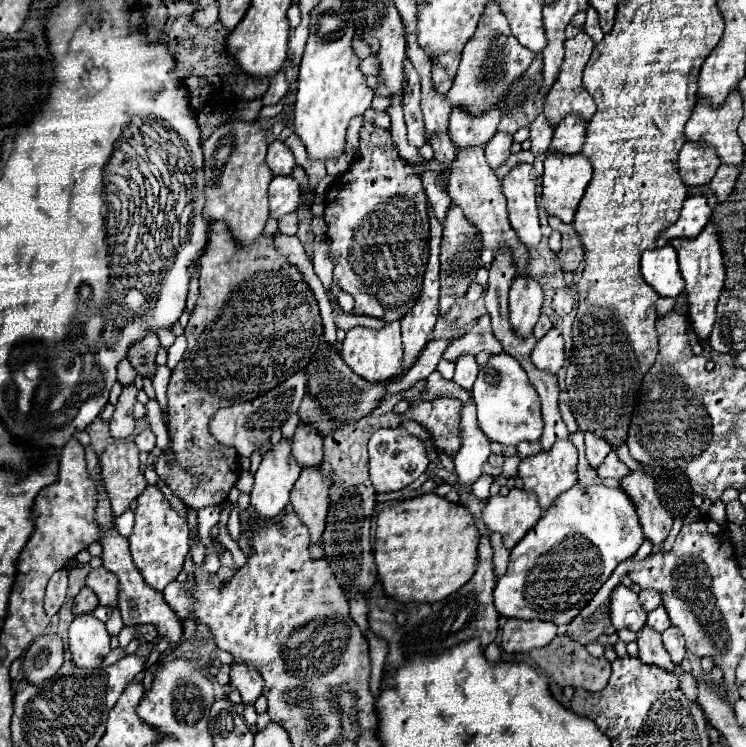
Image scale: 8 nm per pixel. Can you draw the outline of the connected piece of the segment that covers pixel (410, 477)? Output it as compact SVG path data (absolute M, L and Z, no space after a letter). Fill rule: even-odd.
M404 428L376 430L368 442L368 454L370 454L370 480L376 492L396 492L406 488L420 474L424 474L430 464L426 444Z

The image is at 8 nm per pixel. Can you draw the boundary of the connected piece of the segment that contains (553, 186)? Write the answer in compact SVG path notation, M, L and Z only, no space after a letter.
M548 152L544 160L544 192L540 204L546 208L548 214L558 216L562 222L570 224L574 220L574 212L580 204L580 198L592 178L592 164L584 152L578 154L562 154L562 152Z

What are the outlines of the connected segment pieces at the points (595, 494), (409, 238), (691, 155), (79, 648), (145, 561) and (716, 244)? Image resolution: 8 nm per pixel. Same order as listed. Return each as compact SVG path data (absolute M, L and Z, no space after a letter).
M576 484L562 492L538 524L512 548L508 570L494 588L494 606L506 618L568 624L614 568L636 554L642 542L636 508L622 488Z
M364 122L360 128L360 152L354 158L352 166L348 172L344 172L342 176L338 176L334 180L336 184L330 188L328 196L326 196L326 210L324 210L324 218L328 224L328 238L330 238L330 258L334 262L334 280L338 282L338 286L344 292L350 292L354 298L354 312L356 314L364 314L364 316L372 316L378 318L382 322L394 322L394 320L402 320L402 316L414 306L414 302L418 300L418 294L422 290L422 278L424 278L424 270L426 270L426 262L428 262L428 212L426 212L426 194L422 188L422 180L416 172L410 172L410 168L406 168L406 160L402 160L398 156L398 150L394 148L394 142L390 140L390 132L384 128L378 128L372 122Z
M686 142L678 156L678 170L688 188L708 184L718 170L720 160L718 152L710 150L710 146Z
M80 614L74 618L68 630L72 662L80 668L100 668L102 660L110 652L110 636L104 622L92 614Z
M146 484L142 496L138 496L136 502L138 502L138 506L134 510L134 514L136 514L134 530L128 538L132 560L134 560L134 566L140 570L144 582L150 588L162 592L166 588L166 584L176 580L176 576L180 574L184 560L190 552L188 524L186 524L186 518L182 518L170 506L170 502L164 498L164 494L160 492L158 486Z
M706 224L706 228L696 236L696 240L686 240L686 238L674 238L670 240L670 246L678 252L678 264L682 278L686 282L686 294L688 294L688 312L690 312L690 322L698 338L708 338L710 330L716 320L716 300L722 292L724 286L724 258L722 258L722 248L720 248L720 238L718 230L714 224Z

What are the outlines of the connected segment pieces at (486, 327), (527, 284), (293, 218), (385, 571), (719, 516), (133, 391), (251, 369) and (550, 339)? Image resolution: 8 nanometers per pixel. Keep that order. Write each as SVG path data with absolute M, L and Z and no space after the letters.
M488 314L482 316L480 320L476 320L476 324L474 324L474 328L472 328L472 332L468 336L454 340L454 356L446 350L442 358L448 360L448 362L452 362L452 364L456 364L460 356L464 356L464 354L476 356L482 350L486 350L490 354L499 354L503 351L500 342L494 336L491 319Z
M516 276L510 286L510 324L522 336L532 334L534 324L540 318L542 286L530 276Z
M292 212L292 214L282 216L282 220L280 220L280 234L294 236L296 230L298 230L298 214Z
M428 492L410 500L402 500L384 508L378 514L376 526L376 568L384 592L400 602L438 602L458 588L462 588L478 568L478 540L480 532L474 516L464 504L448 502L446 498Z
M721 500L715 502L709 512L708 516L710 519L716 521L720 525L726 524L726 511L725 511L725 505L722 503Z
M128 386L122 390L120 394L120 400L116 404L116 410L114 410L114 416L112 416L112 422L110 422L110 434L114 438L128 438L134 434L134 402L136 402L136 394L138 394L138 388L136 386Z
M214 222L210 228L208 248L200 258L200 296L184 332L188 348L168 384L168 420L174 466L166 464L164 454L158 460L158 474L184 504L196 510L204 506L220 506L238 480L238 454L234 448L226 448L212 438L208 430L210 418L220 408L262 396L292 374L304 370L318 350L322 332L324 328L316 298L300 270L274 248L274 236L260 234L254 244L240 246L230 236L226 224Z
M552 328L532 350L532 362L550 374L558 374L564 366L564 340L560 330Z

